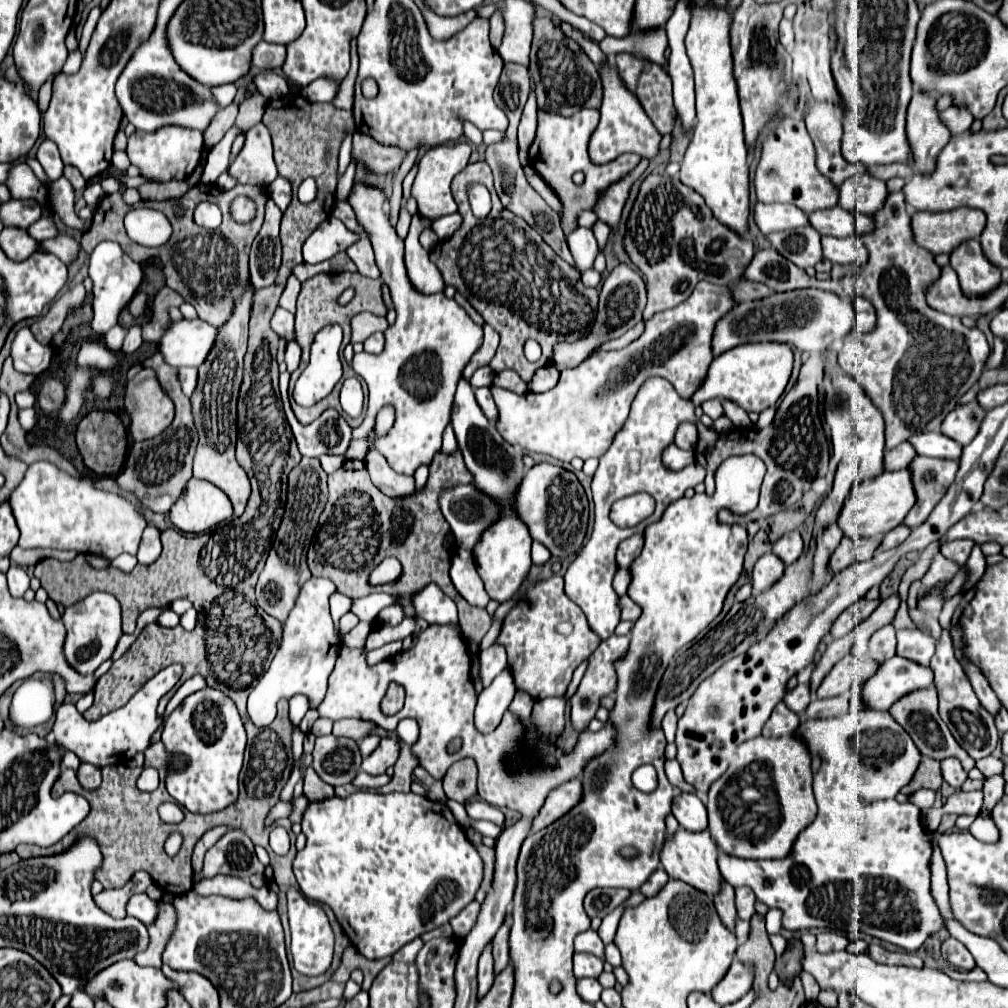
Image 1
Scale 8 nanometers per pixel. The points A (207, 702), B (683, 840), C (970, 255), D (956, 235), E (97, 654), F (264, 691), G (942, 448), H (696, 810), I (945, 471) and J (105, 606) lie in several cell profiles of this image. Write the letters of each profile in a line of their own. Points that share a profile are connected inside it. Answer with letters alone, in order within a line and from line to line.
A
B
C
D
E J
F
G
H
I

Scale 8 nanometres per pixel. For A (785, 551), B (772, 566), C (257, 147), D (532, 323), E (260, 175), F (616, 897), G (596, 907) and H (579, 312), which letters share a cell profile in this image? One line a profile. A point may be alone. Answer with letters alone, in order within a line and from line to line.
A
B
C E
D H
F G

